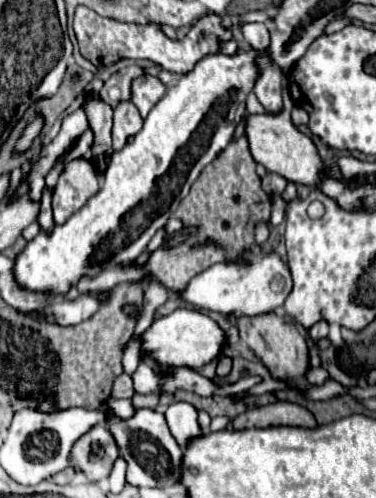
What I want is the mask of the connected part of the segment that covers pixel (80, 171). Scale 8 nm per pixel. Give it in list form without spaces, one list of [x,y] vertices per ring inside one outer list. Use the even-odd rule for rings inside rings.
[[[84,157],[67,164],[58,184],[52,192],[52,211],[55,224],[65,224],[75,212],[79,212],[91,196],[99,190],[97,172]]]

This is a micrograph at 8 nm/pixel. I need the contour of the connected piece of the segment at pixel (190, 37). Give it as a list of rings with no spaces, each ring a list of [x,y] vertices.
[[[79,6],[75,10],[75,36],[79,40],[81,54],[85,58],[89,58],[95,66],[113,64],[123,58],[131,58],[131,60],[145,58],[145,60],[153,60],[161,68],[175,72],[175,74],[191,72],[191,68],[195,68],[195,64],[199,60],[203,60],[205,56],[219,54],[221,42],[233,40],[231,28],[223,26],[223,20],[219,14],[207,14],[207,16],[199,18],[191,26],[187,36],[181,42],[177,42],[177,40],[169,40],[157,24],[147,24],[147,26],[123,24],[123,22],[115,22],[109,18],[101,18],[99,14],[95,14],[93,10],[89,10],[85,6]]]

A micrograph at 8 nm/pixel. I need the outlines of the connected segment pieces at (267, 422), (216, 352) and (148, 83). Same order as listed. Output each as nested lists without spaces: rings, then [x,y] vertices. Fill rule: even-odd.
[[[271,402],[267,406],[259,406],[247,410],[233,418],[235,430],[245,428],[267,428],[267,426],[301,426],[301,428],[315,428],[317,422],[313,414],[295,402]]]
[[[179,308],[169,316],[153,320],[151,328],[141,338],[141,356],[145,360],[157,360],[161,366],[187,366],[199,370],[209,362],[219,360],[223,346],[227,346],[227,336],[213,318],[199,310]]]
[[[143,74],[137,80],[133,80],[133,100],[131,102],[137,106],[141,118],[145,118],[149,110],[161,100],[165,90],[167,88],[155,76]]]

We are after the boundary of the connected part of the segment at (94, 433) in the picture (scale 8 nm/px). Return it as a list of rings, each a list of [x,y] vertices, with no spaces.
[[[97,424],[91,428],[91,432],[81,436],[75,442],[75,452],[71,452],[71,458],[77,462],[77,466],[95,482],[109,476],[117,456],[117,442],[105,424]]]

